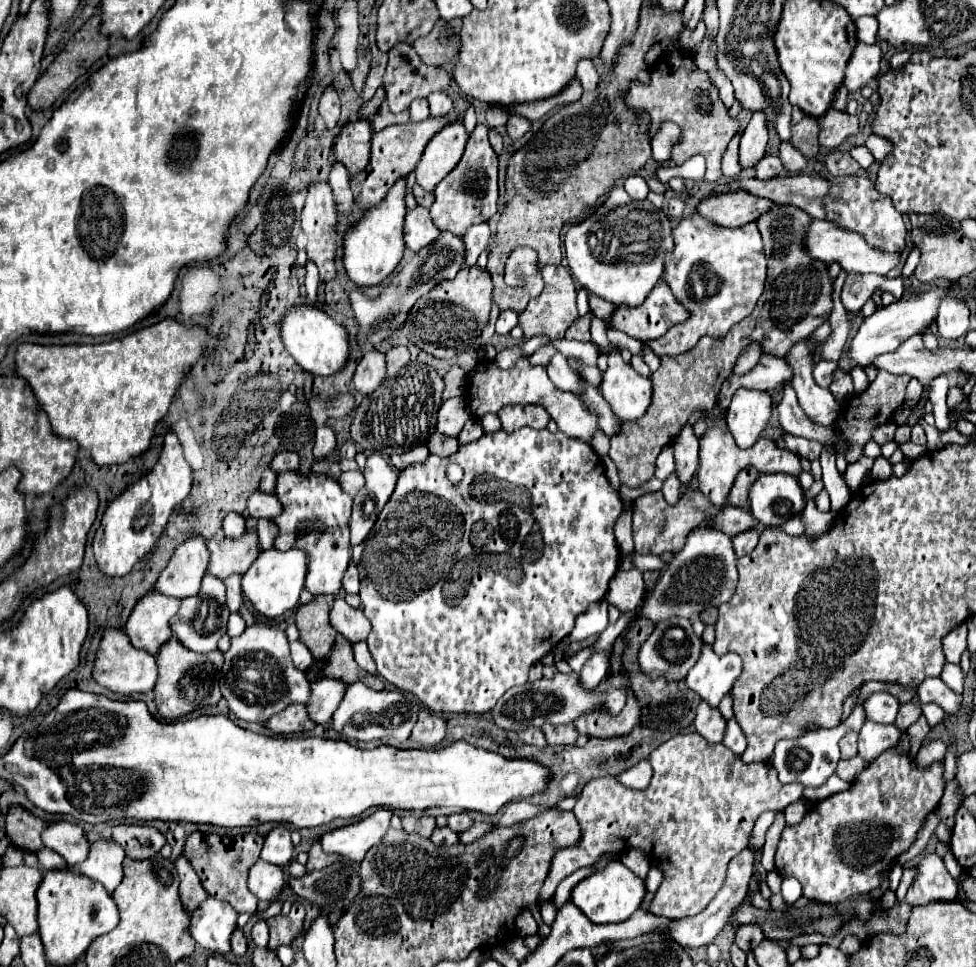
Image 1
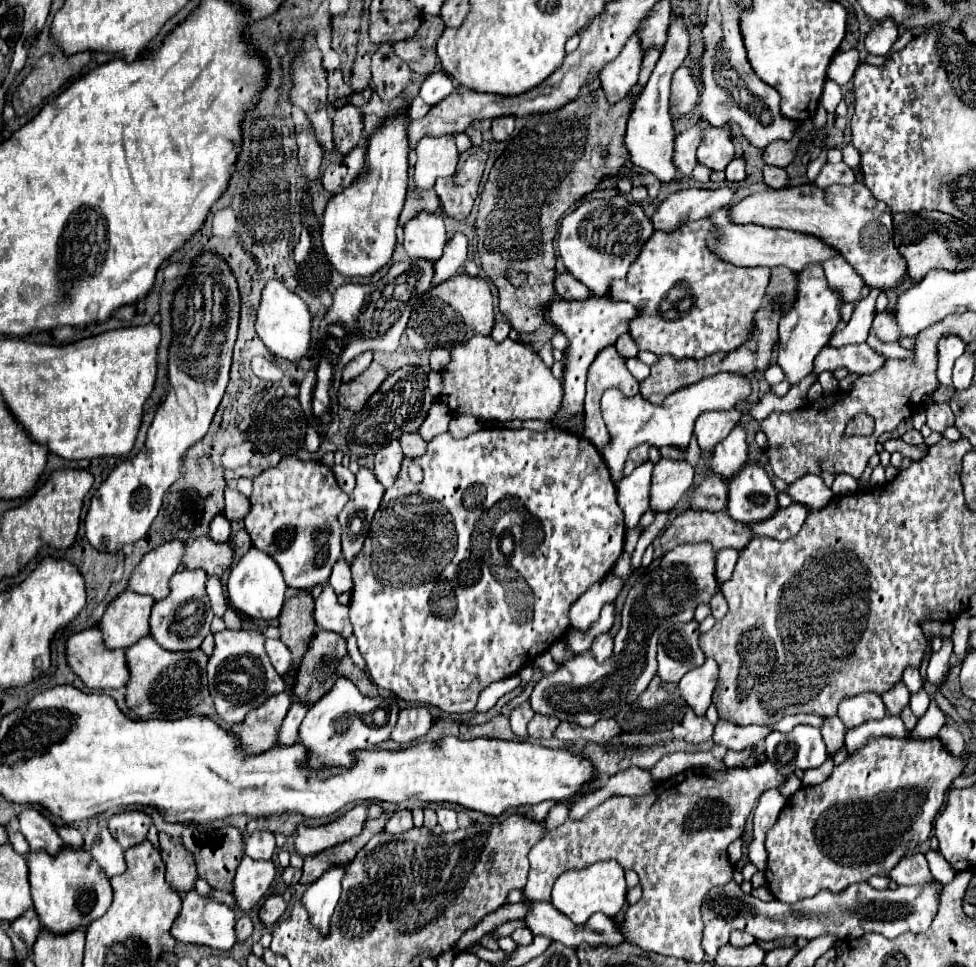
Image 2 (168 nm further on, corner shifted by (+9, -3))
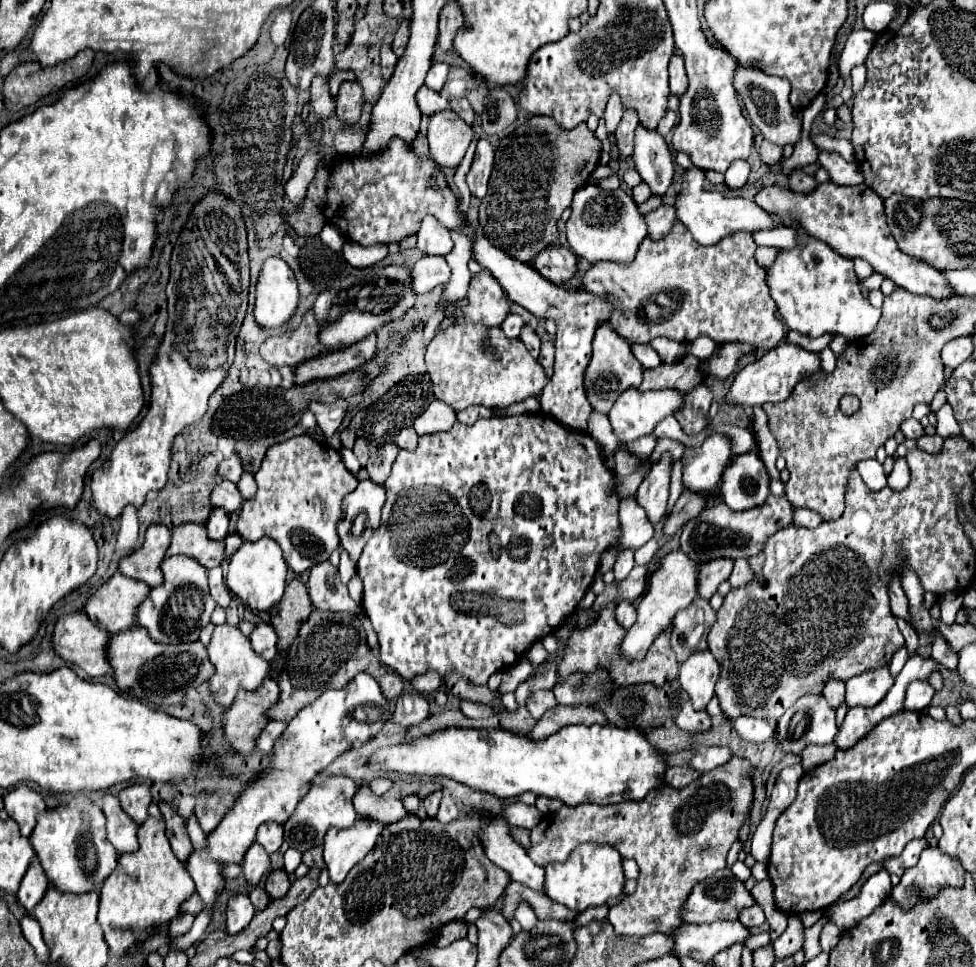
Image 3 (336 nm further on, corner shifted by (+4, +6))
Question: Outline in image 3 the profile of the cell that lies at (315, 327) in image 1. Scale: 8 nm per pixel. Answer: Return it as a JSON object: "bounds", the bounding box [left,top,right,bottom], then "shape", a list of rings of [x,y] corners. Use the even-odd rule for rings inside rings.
{"bounds":[255,257,299,329],"shape":[[[271,257],[263,263],[257,281],[255,319],[265,329],[289,325],[299,305],[299,289],[293,271],[283,259]]]}

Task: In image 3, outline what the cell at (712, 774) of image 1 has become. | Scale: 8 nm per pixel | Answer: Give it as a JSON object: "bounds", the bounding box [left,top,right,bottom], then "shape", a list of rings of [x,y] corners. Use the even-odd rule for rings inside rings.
{"bounds":[529,757,753,937],"shape":[[[731,757],[731,761],[723,767],[717,767],[715,769],[715,783],[695,783],[691,781],[687,787],[681,787],[681,789],[675,789],[671,785],[663,785],[659,791],[653,791],[653,795],[647,795],[647,799],[641,799],[641,801],[635,801],[635,803],[617,803],[617,805],[607,805],[607,807],[599,807],[599,805],[591,805],[591,803],[585,803],[585,805],[577,805],[577,807],[567,807],[563,805],[559,811],[551,813],[549,815],[549,821],[551,823],[539,823],[533,831],[531,831],[531,849],[529,849],[529,855],[531,859],[535,859],[535,863],[539,863],[539,867],[545,867],[547,863],[563,863],[563,859],[567,859],[567,855],[579,845],[579,843],[607,843],[607,845],[613,845],[623,857],[631,857],[637,861],[641,873],[639,873],[639,879],[637,879],[637,889],[639,891],[655,891],[655,899],[629,899],[629,901],[621,901],[617,903],[615,907],[609,909],[609,915],[607,915],[607,921],[613,925],[615,933],[619,935],[631,935],[631,937],[643,937],[643,935],[653,935],[653,933],[663,933],[663,935],[673,935],[675,931],[679,931],[679,927],[687,925],[681,915],[683,915],[683,903],[687,903],[687,895],[691,893],[691,889],[695,887],[695,883],[703,881],[705,877],[709,877],[711,873],[719,871],[719,869],[725,869],[727,867],[727,853],[729,853],[729,847],[739,839],[739,833],[741,833],[741,827],[745,825],[749,813],[751,813],[751,801],[753,801],[753,779],[751,779],[751,763],[747,759],[741,759],[741,757]]]}

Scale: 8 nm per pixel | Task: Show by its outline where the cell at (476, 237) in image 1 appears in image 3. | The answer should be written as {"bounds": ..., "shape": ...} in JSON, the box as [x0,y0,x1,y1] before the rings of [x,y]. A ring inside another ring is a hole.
{"bounds":[413,255,451,293],"shape":[[[423,255],[413,265],[413,281],[417,293],[427,293],[437,285],[447,283],[451,277],[451,269],[445,261],[445,257],[439,255]]]}

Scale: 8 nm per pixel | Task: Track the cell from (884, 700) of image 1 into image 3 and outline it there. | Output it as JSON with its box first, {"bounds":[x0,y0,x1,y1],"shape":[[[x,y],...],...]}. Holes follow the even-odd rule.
{"bounds":[845,669,893,707],"shape":[[[875,669],[875,671],[865,671],[861,675],[851,677],[845,685],[847,685],[847,705],[849,707],[875,707],[875,703],[879,703],[887,691],[893,685],[893,677],[889,675],[889,669]]]}

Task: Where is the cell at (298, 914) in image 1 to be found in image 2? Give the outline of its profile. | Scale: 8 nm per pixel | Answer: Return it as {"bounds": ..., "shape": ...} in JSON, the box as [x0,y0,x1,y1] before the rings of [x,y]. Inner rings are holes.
{"bounds":[260,894,286,926],"shape":[[[280,894],[268,896],[266,902],[264,902],[262,908],[260,908],[260,920],[262,920],[266,926],[272,926],[272,924],[276,924],[276,922],[282,918],[284,910],[286,910],[286,902],[284,902],[284,898],[282,898]]]}

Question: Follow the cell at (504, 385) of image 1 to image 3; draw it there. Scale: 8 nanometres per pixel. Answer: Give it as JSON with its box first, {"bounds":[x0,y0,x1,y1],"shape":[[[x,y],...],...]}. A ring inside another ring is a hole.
{"bounds":[427,325,549,411],"shape":[[[451,325],[427,347],[427,373],[433,381],[435,397],[463,411],[469,405],[483,405],[489,409],[507,409],[529,397],[539,397],[549,383],[541,363],[531,357],[521,339],[507,339],[499,327]]]}

